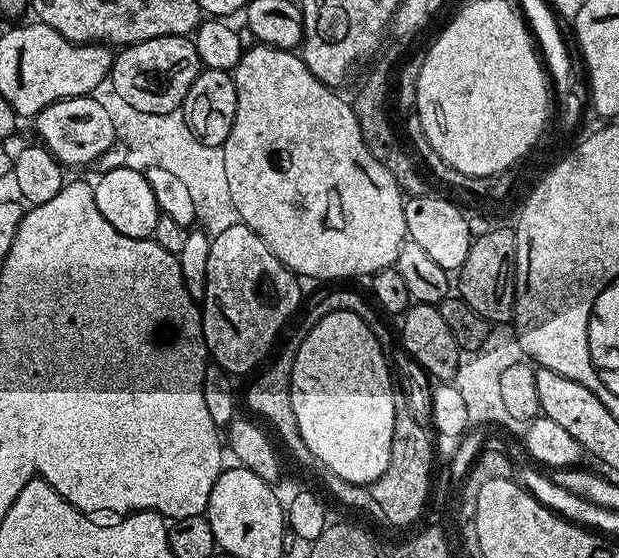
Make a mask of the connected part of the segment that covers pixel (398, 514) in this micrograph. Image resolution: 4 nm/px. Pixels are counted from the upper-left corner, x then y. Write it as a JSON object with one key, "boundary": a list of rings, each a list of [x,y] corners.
{"boundary":[[[403,394],[396,395],[394,406],[396,413],[394,438],[390,442],[390,462],[384,473],[370,487],[374,494],[374,502],[378,502],[378,506],[382,509],[383,523],[393,524],[394,527],[404,530],[421,519],[428,498],[425,495],[429,463],[428,444],[433,437],[429,429],[414,422],[414,414],[410,414],[410,406]]]}

